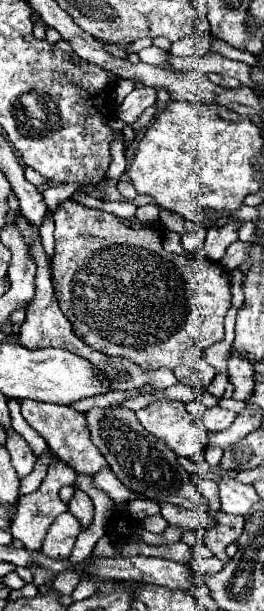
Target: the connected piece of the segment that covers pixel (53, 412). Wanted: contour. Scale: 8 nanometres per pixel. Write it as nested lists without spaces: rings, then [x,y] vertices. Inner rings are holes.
[[[30,399],[21,400],[21,413],[29,427],[33,427],[51,447],[51,451],[61,457],[65,463],[69,463],[77,473],[81,475],[95,475],[99,469],[107,467],[107,461],[101,457],[101,451],[93,445],[89,433],[87,433],[87,419],[85,413],[79,413],[65,405],[49,405]]]

